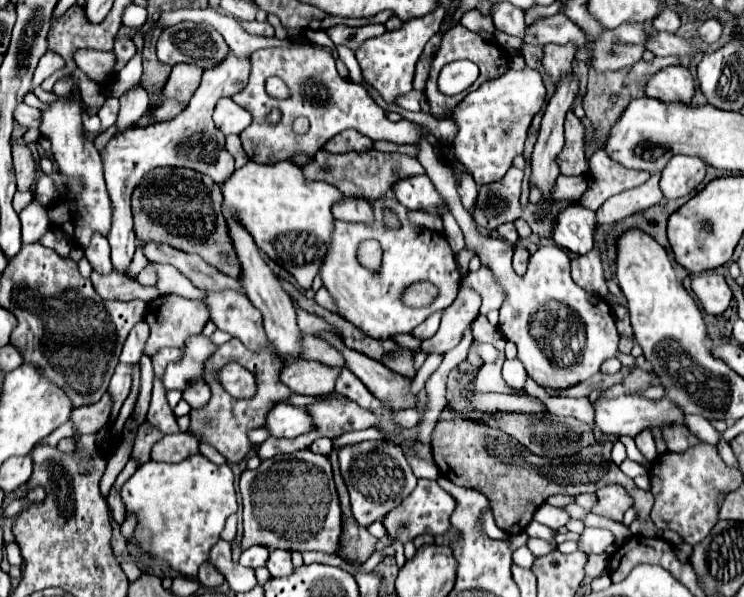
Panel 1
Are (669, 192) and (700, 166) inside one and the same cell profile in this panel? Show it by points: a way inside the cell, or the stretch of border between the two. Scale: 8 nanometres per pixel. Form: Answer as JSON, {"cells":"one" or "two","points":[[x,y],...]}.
{"cells":"one","points":[[681,174]]}

